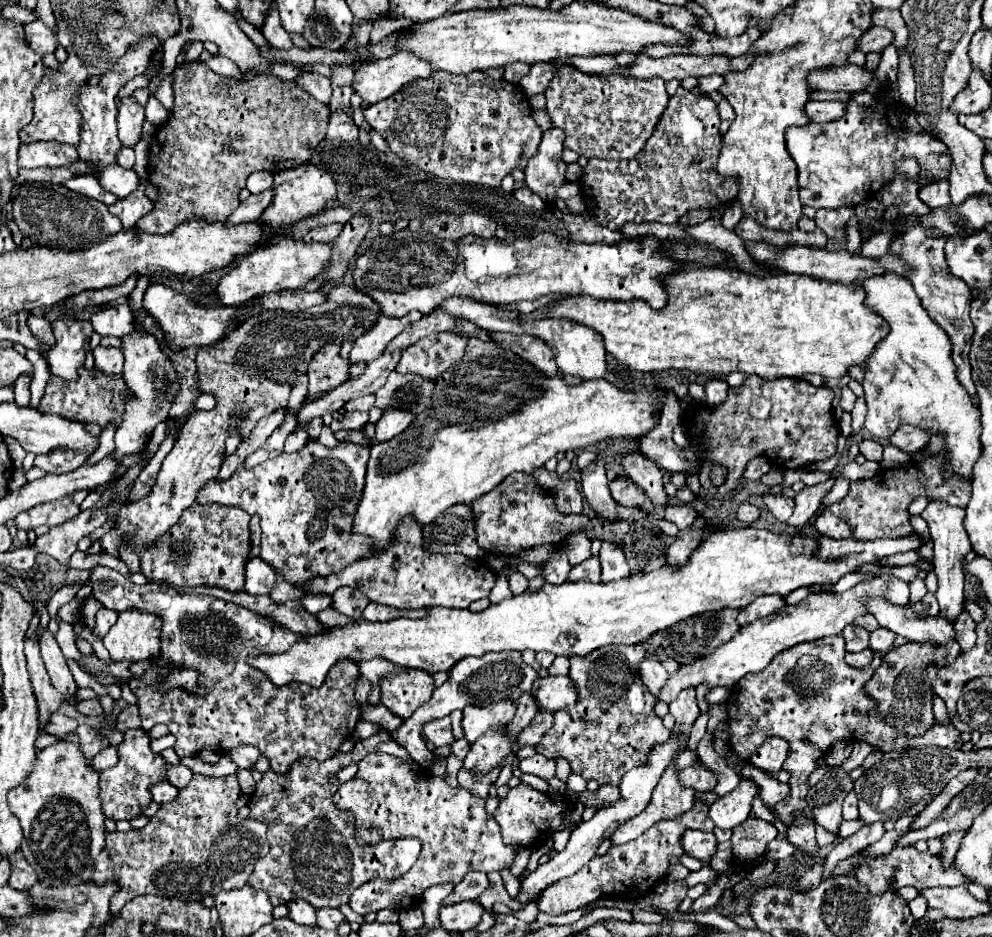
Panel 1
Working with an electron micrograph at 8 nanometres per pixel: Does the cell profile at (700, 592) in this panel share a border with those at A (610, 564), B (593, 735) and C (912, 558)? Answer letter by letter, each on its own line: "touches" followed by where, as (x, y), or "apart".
A: touches (615, 580)
B: touches (606, 647)
C: touches (896, 554)

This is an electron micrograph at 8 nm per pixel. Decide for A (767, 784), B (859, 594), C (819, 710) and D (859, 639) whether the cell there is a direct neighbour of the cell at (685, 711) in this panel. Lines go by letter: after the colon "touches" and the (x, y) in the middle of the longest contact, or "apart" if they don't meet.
A: apart
B: touches (680, 692)
C: apart
D: apart

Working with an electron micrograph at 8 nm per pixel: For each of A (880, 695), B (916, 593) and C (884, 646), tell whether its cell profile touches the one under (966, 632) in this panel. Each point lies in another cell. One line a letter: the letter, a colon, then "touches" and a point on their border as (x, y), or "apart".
A: touches (959, 644)
B: apart
C: apart

